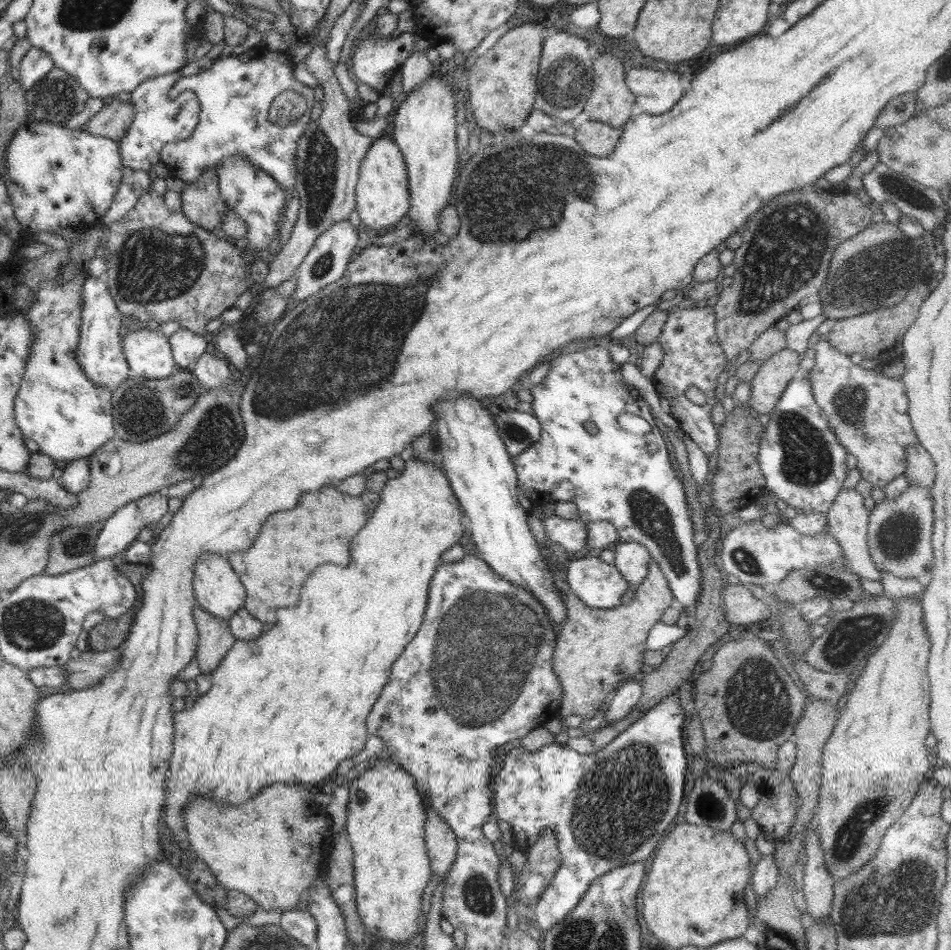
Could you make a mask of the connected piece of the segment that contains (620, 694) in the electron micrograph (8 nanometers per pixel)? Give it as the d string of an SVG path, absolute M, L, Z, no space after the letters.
M634 677L620 684L615 691L616 694L605 712L605 724L622 721L633 711L642 697L641 683Z

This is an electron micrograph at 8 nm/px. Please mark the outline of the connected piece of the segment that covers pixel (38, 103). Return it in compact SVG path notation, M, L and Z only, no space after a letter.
M54 67L44 78L41 78L32 88L21 91L24 93L28 117L46 121L52 124L67 126L73 115L84 110L89 94L84 90L76 79L66 74L62 68Z

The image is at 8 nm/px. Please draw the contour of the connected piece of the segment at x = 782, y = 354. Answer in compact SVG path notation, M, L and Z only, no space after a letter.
M788 347L780 349L760 365L751 380L749 406L760 415L771 415L788 383L799 368L801 356Z

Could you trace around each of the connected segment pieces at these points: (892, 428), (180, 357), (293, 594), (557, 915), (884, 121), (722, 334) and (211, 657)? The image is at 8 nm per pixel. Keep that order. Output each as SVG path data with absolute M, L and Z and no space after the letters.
M818 341L813 349L816 351L816 363L809 370L808 379L814 400L828 418L830 429L834 431L840 445L856 458L856 468L862 479L872 484L873 488L885 489L892 480L906 471L908 446L920 444L908 415L909 400L904 381L889 378L874 369L863 369L850 361L850 355L838 352L828 341Z
M182 327L169 337L174 362L184 371L193 372L196 361L206 353L208 343L203 335Z
M326 486L317 492L302 494L294 510L272 514L248 552L244 550L227 556L231 567L244 585L245 609L260 622L274 623L277 609L293 607L299 603L300 588L308 578L308 574L316 570L316 566L324 562L346 566L350 562L350 540L367 523L367 509L366 499L339 492L336 487Z
M678 691L664 697L633 722L626 730L614 737L604 750L580 754L566 744L551 743L532 752L518 745L506 754L502 769L495 776L492 790L496 792L494 819L504 820L512 826L513 846L527 853L529 848L549 828L558 841L562 865L555 872L550 885L540 893L534 904L536 925L546 932L561 924L572 913L590 885L609 870L642 862L654 852L668 824L676 818L678 806L684 798L684 782L688 760L682 745L684 709L680 707Z
M916 92L898 95L887 102L884 109L878 113L875 126L886 129L906 122L917 114Z
M809 186L802 187L789 191L770 199L758 212L755 212L750 216L748 223L741 229L741 236L743 242L735 252L733 264L735 266L735 273L732 276L732 284L728 287L724 287L718 296L717 303L713 306L716 319L716 334L720 346L723 347L724 354L728 361L734 361L742 350L746 350L749 346L767 329L772 327L778 320L786 317L802 298L815 299L817 292L821 289L821 286L825 283L826 275L830 266L832 253L841 242L848 241L850 237L856 236L861 233L862 230L868 228L873 224L872 216L874 209L869 205L862 203L860 198L856 197L856 194L834 192L834 190L819 190L812 191Z
M198 604L194 607L193 615L198 629L195 657L200 672L213 673L237 638L231 633L228 620L206 612Z

